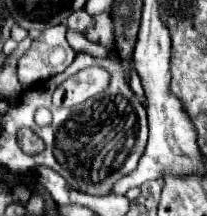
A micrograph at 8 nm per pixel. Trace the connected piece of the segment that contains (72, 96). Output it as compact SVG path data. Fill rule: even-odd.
M89 67L63 81L53 93L55 107L75 107L101 93L109 85L109 73L101 67Z

